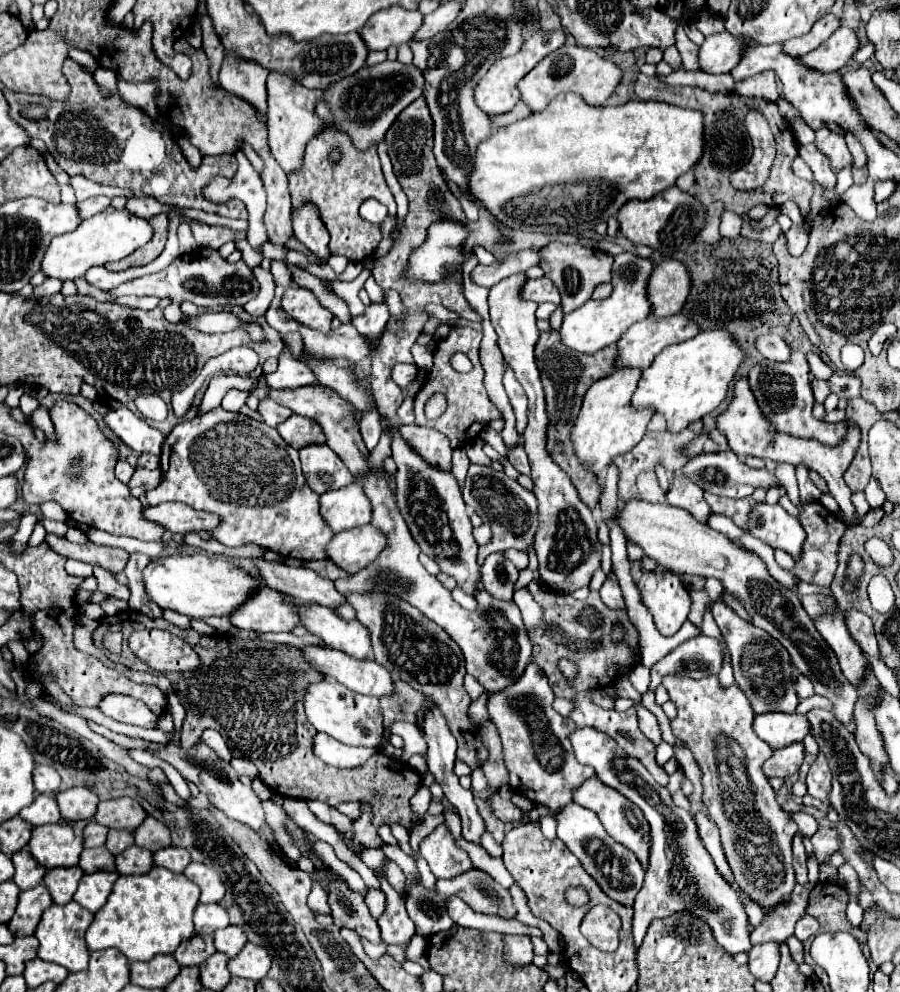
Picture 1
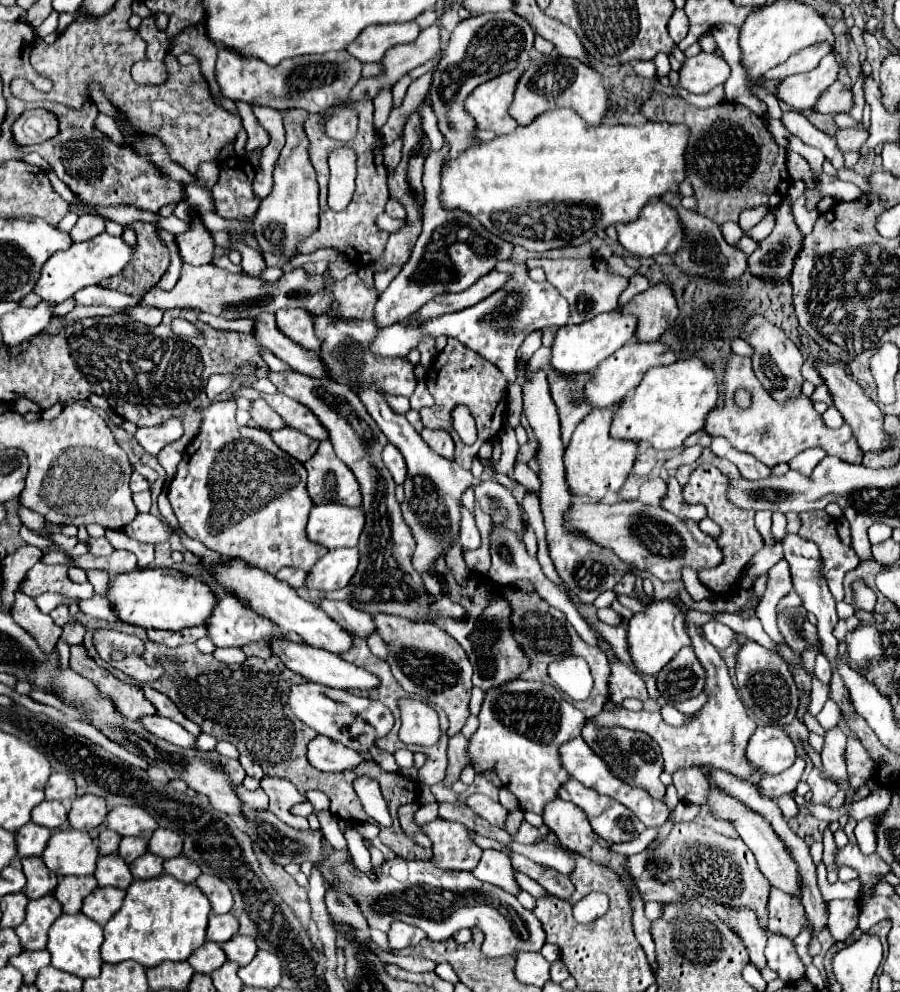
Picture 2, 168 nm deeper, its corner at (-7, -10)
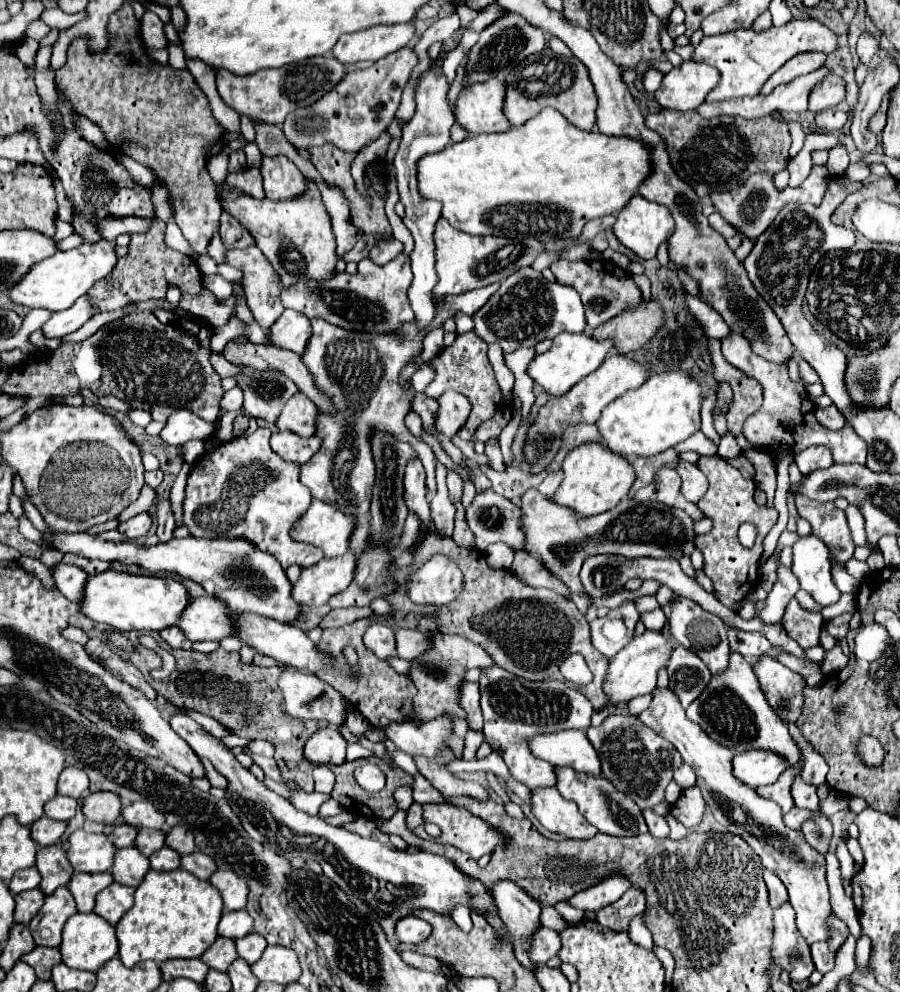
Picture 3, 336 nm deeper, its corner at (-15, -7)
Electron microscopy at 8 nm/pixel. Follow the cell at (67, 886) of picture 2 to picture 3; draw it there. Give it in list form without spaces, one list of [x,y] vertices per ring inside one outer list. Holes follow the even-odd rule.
[[[76,872],[68,884],[74,900],[78,904],[78,912],[92,912],[96,904],[96,894],[108,888],[114,882],[110,872],[104,874],[80,874]]]

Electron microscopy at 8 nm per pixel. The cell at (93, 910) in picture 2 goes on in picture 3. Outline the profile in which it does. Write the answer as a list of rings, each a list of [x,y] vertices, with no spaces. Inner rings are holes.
[[[110,884],[96,896],[94,912],[108,920],[110,924],[118,924],[118,920],[132,908],[134,904],[134,888],[122,884]]]

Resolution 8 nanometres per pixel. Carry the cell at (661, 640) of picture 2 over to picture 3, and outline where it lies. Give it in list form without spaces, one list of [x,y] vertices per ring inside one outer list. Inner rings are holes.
[[[646,630],[642,636],[636,636],[624,650],[620,650],[610,660],[608,674],[604,678],[604,694],[610,702],[610,706],[628,704],[636,696],[650,694],[656,688],[656,672],[660,666],[666,666],[670,652],[672,652],[672,646],[664,638],[664,634],[652,632],[652,630]]]

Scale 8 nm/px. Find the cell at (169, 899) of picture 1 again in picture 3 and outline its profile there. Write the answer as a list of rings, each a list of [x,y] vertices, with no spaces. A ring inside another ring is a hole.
[[[178,868],[174,872],[154,872],[150,870],[142,884],[134,892],[134,906],[126,916],[116,924],[118,942],[120,942],[120,960],[124,966],[134,966],[144,960],[164,962],[172,958],[200,958],[208,946],[218,938],[218,922],[222,916],[222,898],[220,892],[206,880],[198,880],[194,874]]]

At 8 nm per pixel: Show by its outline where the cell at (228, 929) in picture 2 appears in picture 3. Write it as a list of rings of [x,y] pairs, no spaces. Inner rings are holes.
[[[238,910],[238,912],[224,912],[222,920],[218,924],[218,934],[226,936],[226,938],[242,938],[246,934],[252,932],[252,916],[246,910]]]

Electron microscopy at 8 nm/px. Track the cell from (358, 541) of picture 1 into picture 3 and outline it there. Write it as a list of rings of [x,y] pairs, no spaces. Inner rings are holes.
[[[346,552],[338,558],[322,558],[320,562],[302,570],[300,578],[292,584],[294,600],[300,606],[322,606],[330,596],[342,592],[352,582],[356,558]]]

